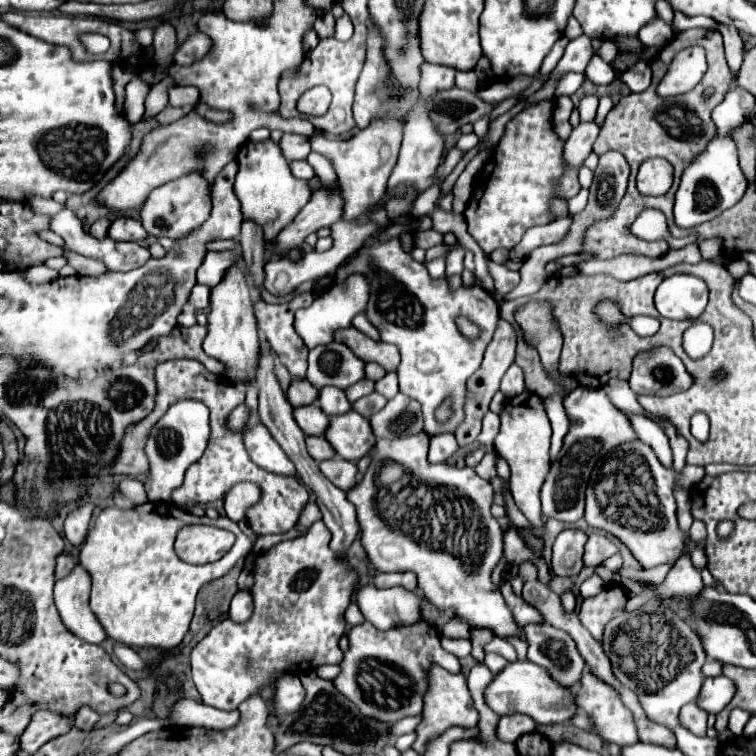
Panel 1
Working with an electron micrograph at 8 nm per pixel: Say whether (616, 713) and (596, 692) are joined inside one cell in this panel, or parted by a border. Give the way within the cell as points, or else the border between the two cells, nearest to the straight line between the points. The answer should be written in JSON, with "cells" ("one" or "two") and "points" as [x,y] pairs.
{"cells":"one","points":[[613,719]]}

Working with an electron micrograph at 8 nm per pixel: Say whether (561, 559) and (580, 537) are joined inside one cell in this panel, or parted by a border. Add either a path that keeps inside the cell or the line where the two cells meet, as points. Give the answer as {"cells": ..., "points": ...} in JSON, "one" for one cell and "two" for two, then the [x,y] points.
{"cells":"one","points":[[573,550]]}

